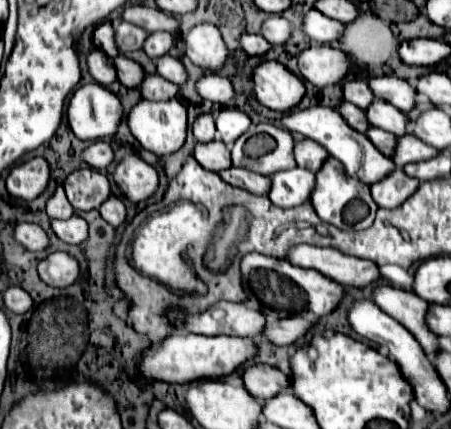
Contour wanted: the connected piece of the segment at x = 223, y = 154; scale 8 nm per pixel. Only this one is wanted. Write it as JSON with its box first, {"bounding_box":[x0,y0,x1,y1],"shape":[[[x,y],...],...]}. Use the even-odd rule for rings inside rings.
{"bounding_box":[195,140,233,172],"shape":[[[213,140],[209,144],[197,144],[195,160],[211,172],[221,172],[221,170],[227,170],[229,166],[233,166],[231,152],[227,150],[227,146],[221,140]]]}

